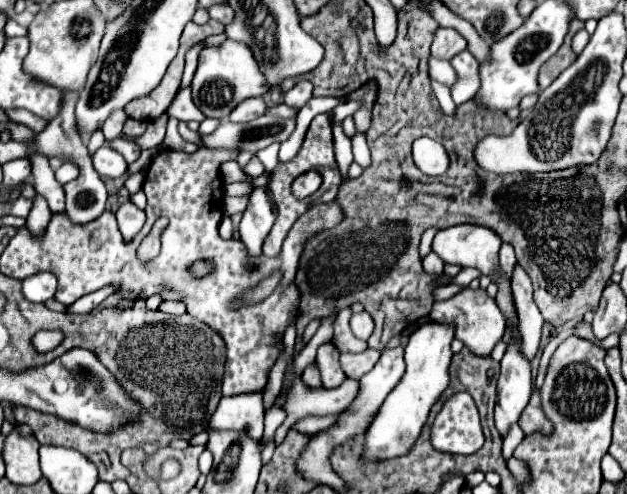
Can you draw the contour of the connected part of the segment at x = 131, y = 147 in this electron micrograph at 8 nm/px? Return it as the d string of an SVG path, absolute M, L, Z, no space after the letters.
M113 139L113 141L107 141L109 147L113 147L115 151L119 151L127 163L133 163L139 159L141 155L141 147L133 141L127 141L127 139Z

